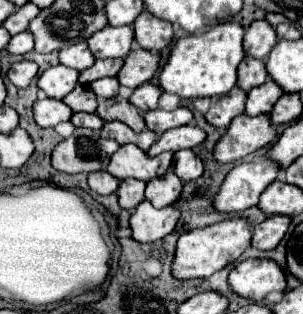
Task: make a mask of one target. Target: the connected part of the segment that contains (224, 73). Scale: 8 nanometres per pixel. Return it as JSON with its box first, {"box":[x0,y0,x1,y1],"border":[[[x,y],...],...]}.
{"box":[159,20,245,98],"border":[[[227,20],[211,26],[207,32],[179,38],[175,48],[171,50],[169,62],[159,76],[161,88],[165,92],[177,94],[179,98],[205,98],[227,94],[237,84],[237,66],[245,56],[241,44],[243,34],[245,28],[239,22]]]}

